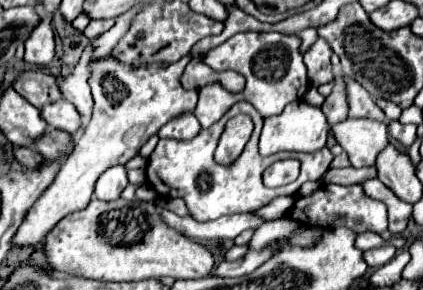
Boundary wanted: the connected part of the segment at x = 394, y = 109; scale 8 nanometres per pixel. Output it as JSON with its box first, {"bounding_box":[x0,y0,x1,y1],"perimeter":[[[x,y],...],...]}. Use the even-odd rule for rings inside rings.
{"bounding_box":[376,99,402,119],"perimeter":[[[376,99],[376,105],[386,113],[386,117],[388,117],[388,119],[398,119],[398,117],[400,117],[400,113],[402,113],[402,109],[400,109],[396,103],[386,101],[386,99]]]}

